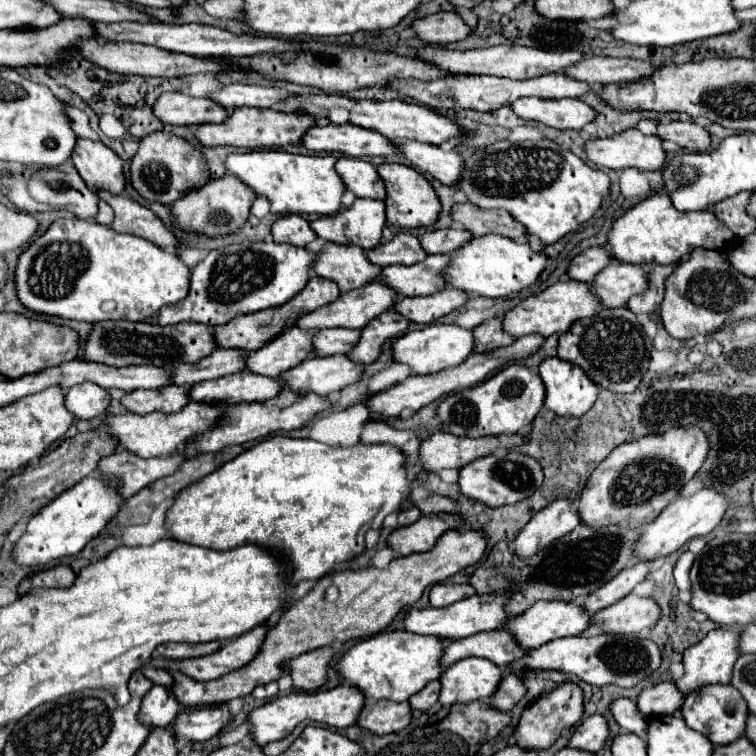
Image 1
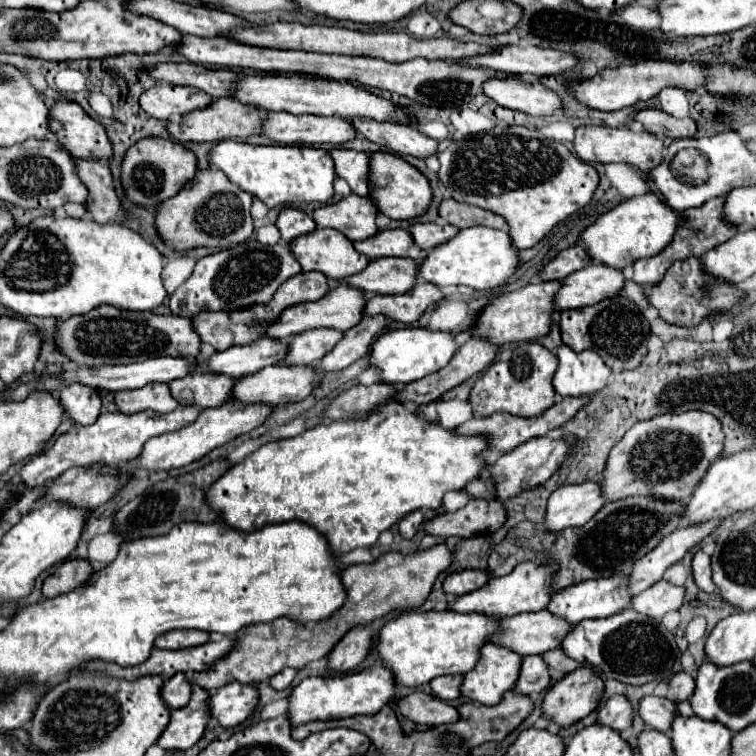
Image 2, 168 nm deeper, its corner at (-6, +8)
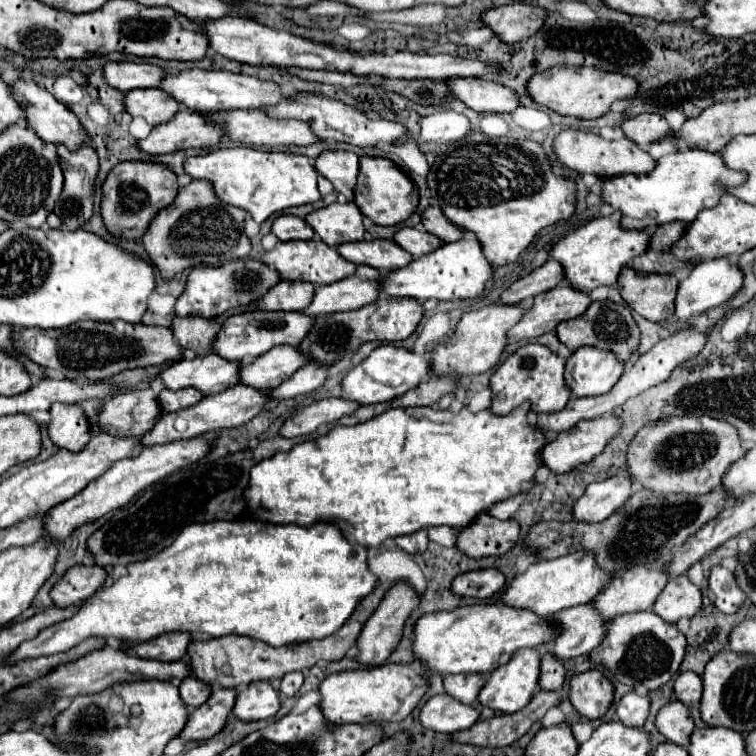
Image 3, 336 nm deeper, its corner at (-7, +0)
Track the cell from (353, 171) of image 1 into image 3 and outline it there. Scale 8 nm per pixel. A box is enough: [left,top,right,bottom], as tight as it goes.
[315,151,359,201]

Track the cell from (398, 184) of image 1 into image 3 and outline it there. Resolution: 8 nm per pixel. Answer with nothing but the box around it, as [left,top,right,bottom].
[353,155,419,225]

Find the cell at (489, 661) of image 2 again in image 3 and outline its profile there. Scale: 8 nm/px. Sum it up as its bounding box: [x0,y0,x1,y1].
[479,649,543,713]

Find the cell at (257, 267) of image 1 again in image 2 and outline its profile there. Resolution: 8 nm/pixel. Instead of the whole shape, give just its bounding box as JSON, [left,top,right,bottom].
[170,239,302,317]

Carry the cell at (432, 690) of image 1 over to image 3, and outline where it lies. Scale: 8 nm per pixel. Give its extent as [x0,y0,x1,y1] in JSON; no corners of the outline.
[443,673,487,703]

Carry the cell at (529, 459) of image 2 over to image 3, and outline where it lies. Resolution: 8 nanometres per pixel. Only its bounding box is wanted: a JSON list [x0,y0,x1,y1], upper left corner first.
[541,415,621,473]

